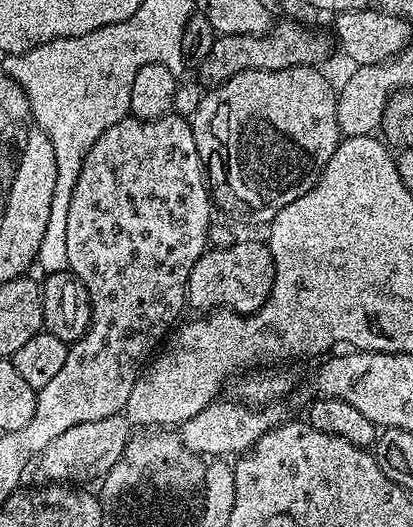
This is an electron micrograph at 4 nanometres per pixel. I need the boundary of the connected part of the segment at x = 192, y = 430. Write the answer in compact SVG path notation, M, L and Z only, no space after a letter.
M218 400L212 402L203 412L191 416L179 428L183 444L193 452L202 456L240 456L253 449L263 435L284 423L287 414L286 403L275 401L263 407L247 406L243 402Z

